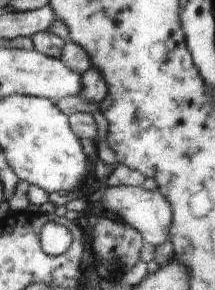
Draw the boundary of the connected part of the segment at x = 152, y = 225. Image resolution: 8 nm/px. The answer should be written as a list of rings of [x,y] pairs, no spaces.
[[[108,186],[98,205],[100,205],[98,210],[113,211],[119,215],[126,225],[141,234],[144,242],[154,247],[162,245],[169,238],[172,207],[166,201],[166,196],[157,189],[147,190],[142,186]]]

